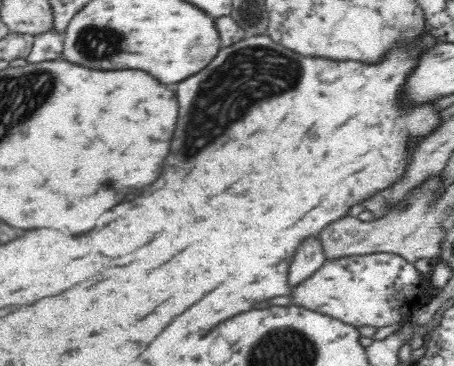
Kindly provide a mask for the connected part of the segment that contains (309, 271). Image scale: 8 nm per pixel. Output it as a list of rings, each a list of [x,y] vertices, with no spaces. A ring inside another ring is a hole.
[[[310,239],[304,242],[292,264],[290,264],[290,284],[292,287],[302,284],[307,278],[310,278],[323,264],[326,262],[326,257],[319,239]]]

